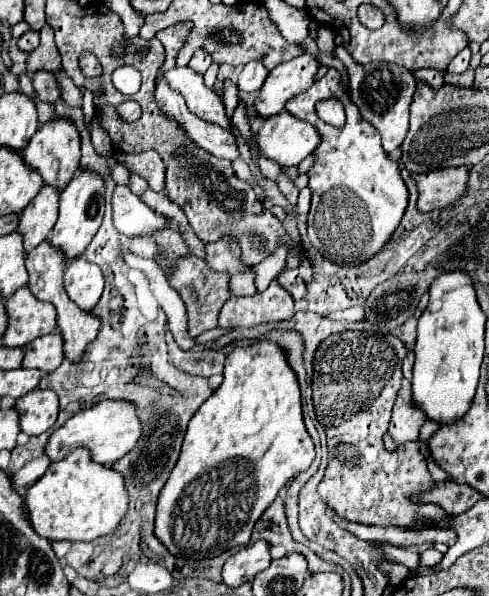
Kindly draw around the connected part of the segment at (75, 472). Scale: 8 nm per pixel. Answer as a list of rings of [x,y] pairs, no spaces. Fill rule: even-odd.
[[[75,448],[69,456],[53,462],[49,470],[27,490],[25,508],[35,532],[47,540],[91,542],[115,532],[127,514],[127,488],[121,472],[95,464],[87,448]]]

